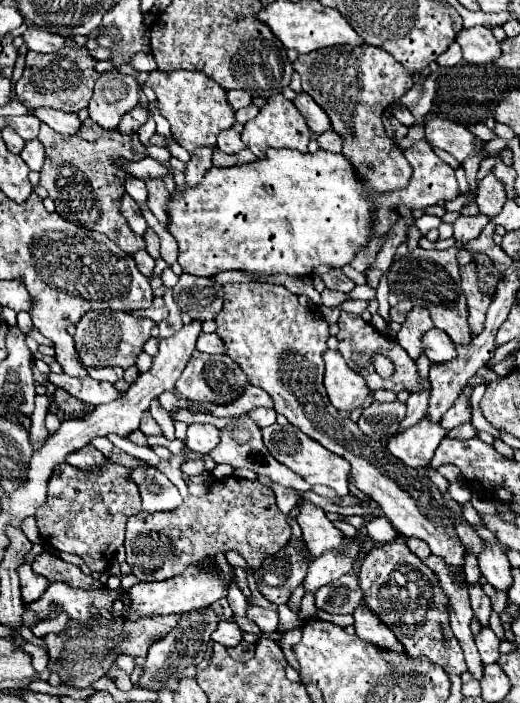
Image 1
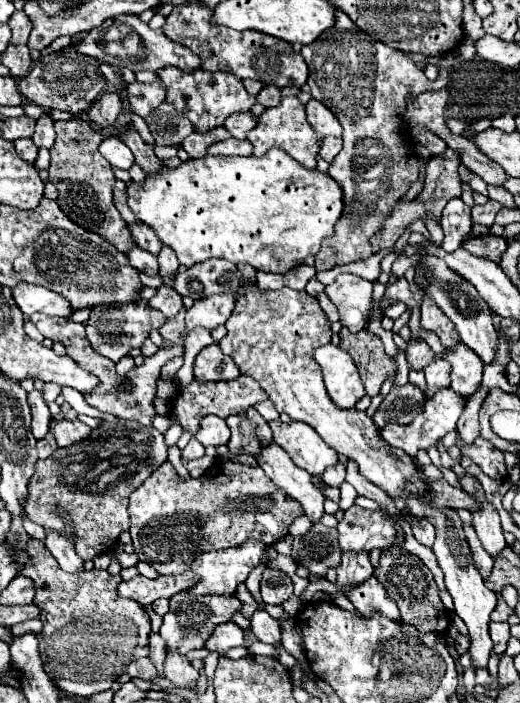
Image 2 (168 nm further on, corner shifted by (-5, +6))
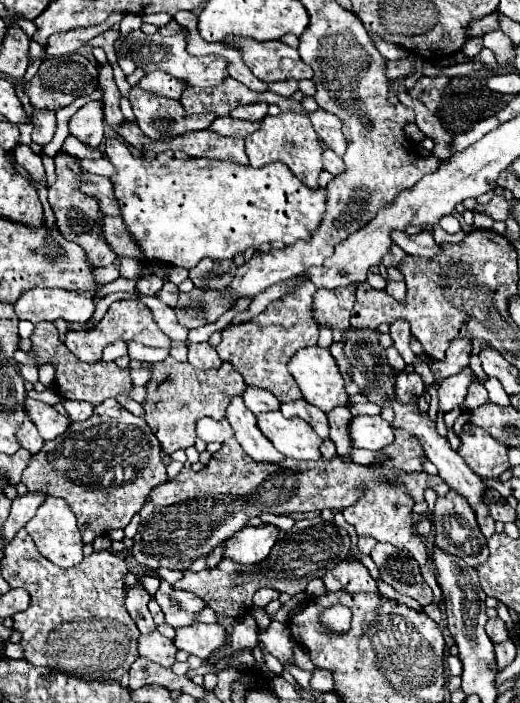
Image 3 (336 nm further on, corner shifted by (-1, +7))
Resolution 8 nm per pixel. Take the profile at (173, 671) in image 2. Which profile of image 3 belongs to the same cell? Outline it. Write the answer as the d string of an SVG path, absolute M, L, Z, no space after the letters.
M159 631L151 633L151 635L141 635L139 639L139 653L155 663L159 663L165 669L171 669L175 663L175 655L177 655L177 647L173 645L171 639L163 637Z

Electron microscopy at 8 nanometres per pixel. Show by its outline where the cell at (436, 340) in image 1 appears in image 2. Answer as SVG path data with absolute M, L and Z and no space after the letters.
M455 344L453 348L449 348L449 354L445 354L445 360L453 366L451 388L463 396L475 394L483 376L481 358L465 344Z

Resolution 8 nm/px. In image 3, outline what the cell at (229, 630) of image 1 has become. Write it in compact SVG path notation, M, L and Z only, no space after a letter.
M197 623L185 629L175 629L175 645L177 649L187 651L189 655L197 655L199 659L207 661L215 651L223 649L229 643L229 633L223 625L215 623Z

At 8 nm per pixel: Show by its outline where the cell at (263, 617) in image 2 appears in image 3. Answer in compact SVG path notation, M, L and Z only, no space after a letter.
M271 621L271 625L267 629L259 629L257 637L259 637L259 645L253 649L257 663L263 663L265 651L275 655L281 663L293 661L291 651L295 647L295 641L293 641L293 635L289 633L289 627L285 623Z

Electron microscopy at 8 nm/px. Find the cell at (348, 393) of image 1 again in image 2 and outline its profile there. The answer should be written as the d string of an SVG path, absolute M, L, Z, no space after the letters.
M325 344L315 350L313 358L321 366L327 394L335 406L349 410L365 396L365 388L361 386L353 358L339 350L339 346Z

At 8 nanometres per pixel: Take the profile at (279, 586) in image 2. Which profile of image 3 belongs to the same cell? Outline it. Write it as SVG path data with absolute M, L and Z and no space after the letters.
M261 587L255 595L253 595L253 603L257 605L257 607L265 607L269 601L273 601L273 599L279 599L279 591L277 589L271 589L271 587Z

